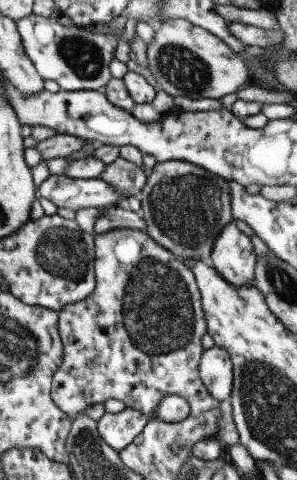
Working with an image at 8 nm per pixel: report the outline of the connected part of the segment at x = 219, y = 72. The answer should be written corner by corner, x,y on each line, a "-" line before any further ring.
172,18
164,20
154,29
150,45
145,47
146,67
154,77
158,89
172,97
188,99
219,99
223,95
239,91
249,78
242,59
208,31
192,25
188,20

